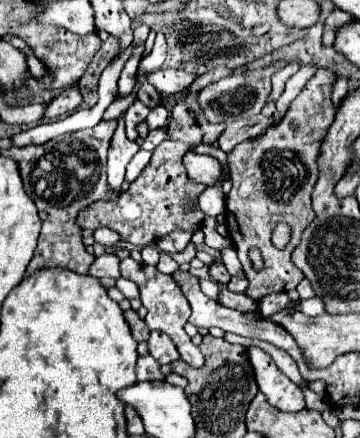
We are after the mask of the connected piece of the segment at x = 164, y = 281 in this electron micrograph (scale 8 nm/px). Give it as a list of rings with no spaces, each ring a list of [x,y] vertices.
[[[132,257],[120,261],[120,273],[122,273],[122,277],[134,281],[140,287],[140,299],[142,299],[142,305],[146,307],[146,311],[148,311],[148,315],[144,319],[148,329],[150,331],[154,331],[154,329],[164,331],[174,341],[182,361],[186,361],[192,367],[202,367],[204,365],[204,355],[200,353],[200,349],[190,341],[190,337],[184,331],[184,325],[186,325],[186,321],[190,317],[190,305],[188,305],[188,299],[184,297],[180,285],[176,285],[176,281],[172,281],[170,275],[160,273],[156,267],[136,263]]]

